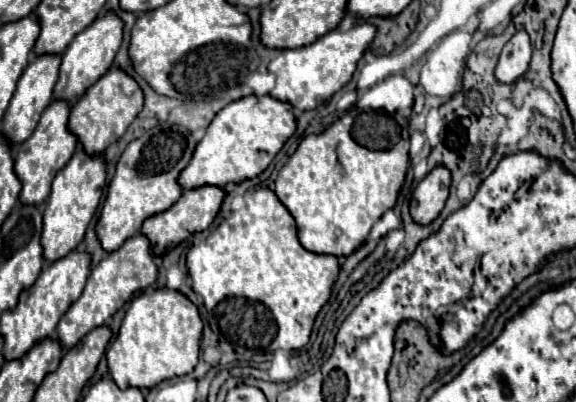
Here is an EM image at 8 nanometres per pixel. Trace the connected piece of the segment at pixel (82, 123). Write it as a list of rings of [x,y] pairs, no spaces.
[[[110,69],[96,85],[88,87],[88,93],[80,97],[72,105],[72,115],[70,115],[70,131],[78,137],[82,147],[88,153],[102,153],[112,145],[118,137],[124,135],[128,125],[138,117],[138,113],[144,107],[144,95],[140,85],[122,69]]]

